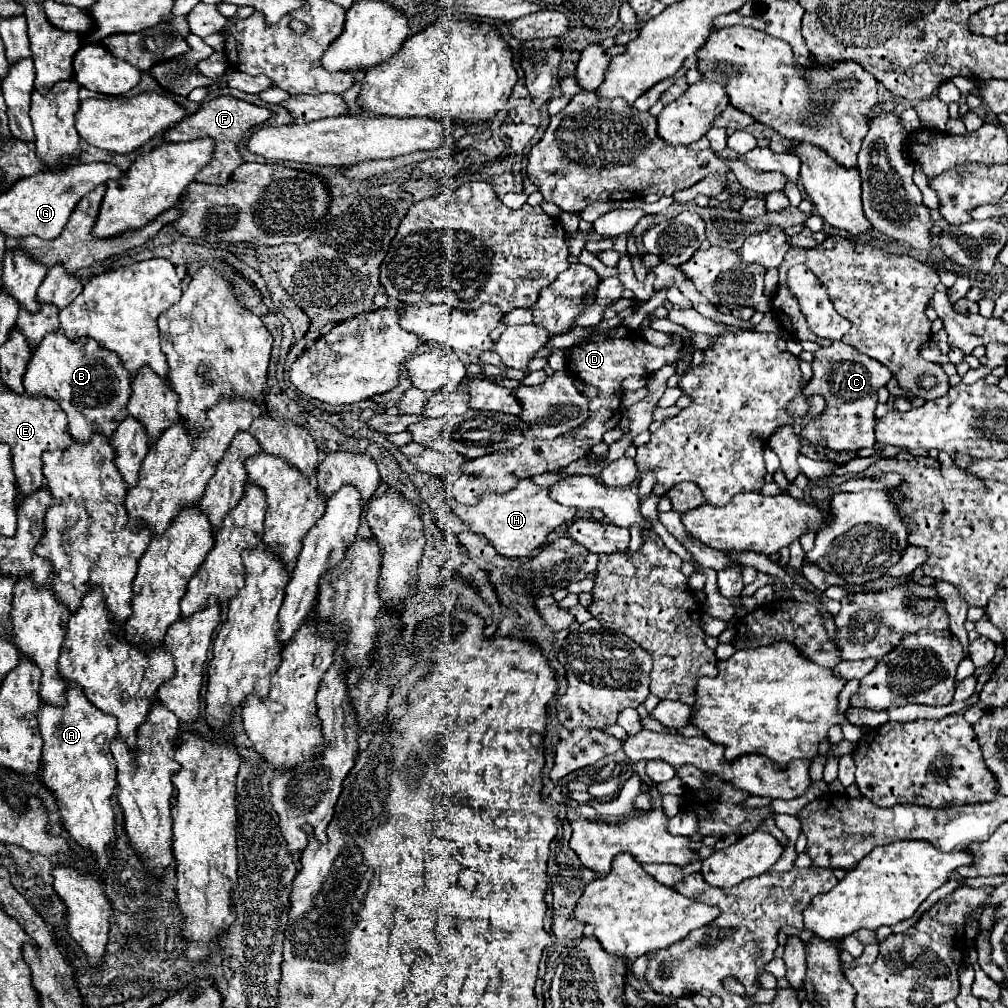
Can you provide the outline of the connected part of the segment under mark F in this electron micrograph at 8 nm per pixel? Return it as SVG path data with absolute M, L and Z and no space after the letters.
M217 96L217 98L201 104L201 108L195 114L185 116L179 124L175 124L175 128L169 128L169 132L163 134L163 140L165 142L189 142L195 138L213 138L213 142L215 142L213 158L195 176L195 180L219 186L219 184L225 184L229 180L229 176L233 174L233 170L243 164L241 154L237 150L237 144L243 140L243 134L247 134L251 128L263 124L267 118L271 118L271 112L265 108L253 106L253 104L237 100L233 96Z

